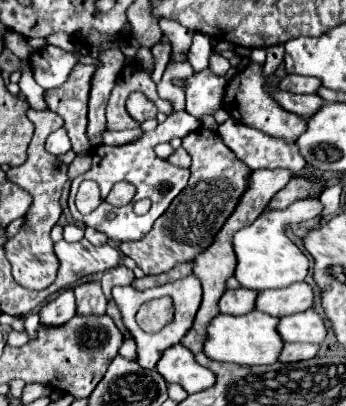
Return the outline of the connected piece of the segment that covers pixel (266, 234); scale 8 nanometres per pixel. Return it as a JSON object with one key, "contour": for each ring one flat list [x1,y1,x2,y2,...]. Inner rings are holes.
{"contour":[[318,198,298,200,290,208,280,210,280,212,266,209,252,226,246,226,240,232,236,232,234,234,234,252,238,258,238,266,236,266,234,276,238,278,240,286,260,292,266,288,284,288,288,284,304,280,308,274,308,258,286,236,286,226,294,224,294,222,304,222,304,220,314,218,314,216,320,216,322,210,324,210,324,204],[260,284,270,284,270,286,264,288]]}

